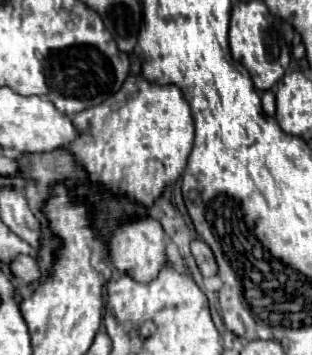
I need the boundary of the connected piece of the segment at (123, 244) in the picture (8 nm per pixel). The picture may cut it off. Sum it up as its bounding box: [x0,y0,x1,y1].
[108,218,166,282]

